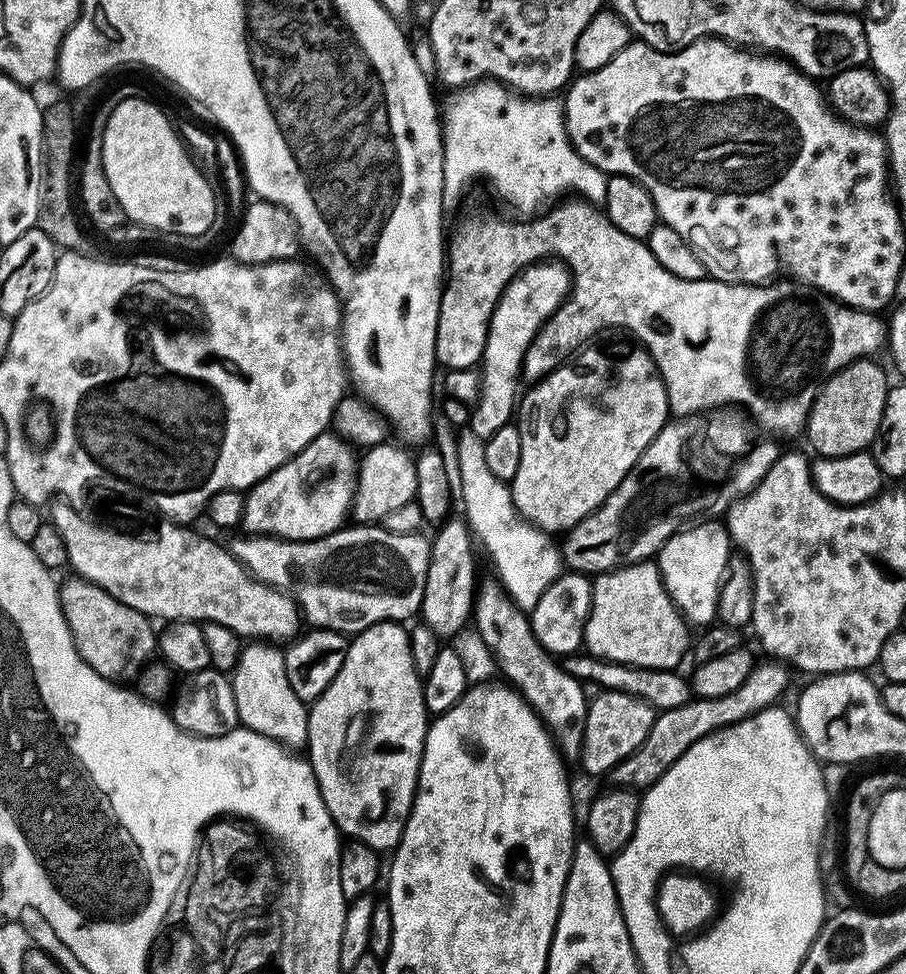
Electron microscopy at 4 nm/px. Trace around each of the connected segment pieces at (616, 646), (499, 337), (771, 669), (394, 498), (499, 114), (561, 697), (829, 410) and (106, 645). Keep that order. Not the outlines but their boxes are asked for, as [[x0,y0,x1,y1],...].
[[583,563,690,670],[470,262,573,440],[611,662,790,790],[350,442,418,525],[442,80,608,218],[472,578,590,762],[806,358,890,457],[59,575,158,686]]

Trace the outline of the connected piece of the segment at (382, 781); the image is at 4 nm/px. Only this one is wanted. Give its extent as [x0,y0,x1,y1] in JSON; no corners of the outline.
[306,620,430,850]

